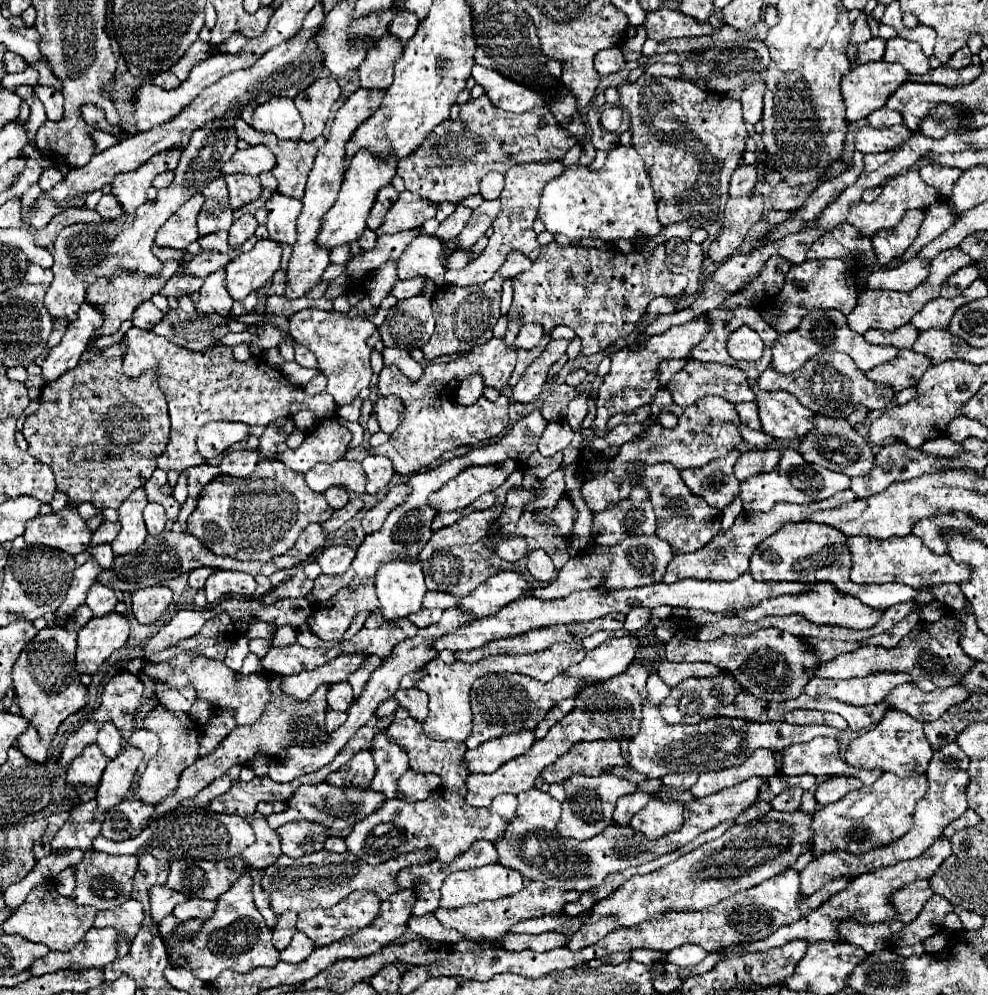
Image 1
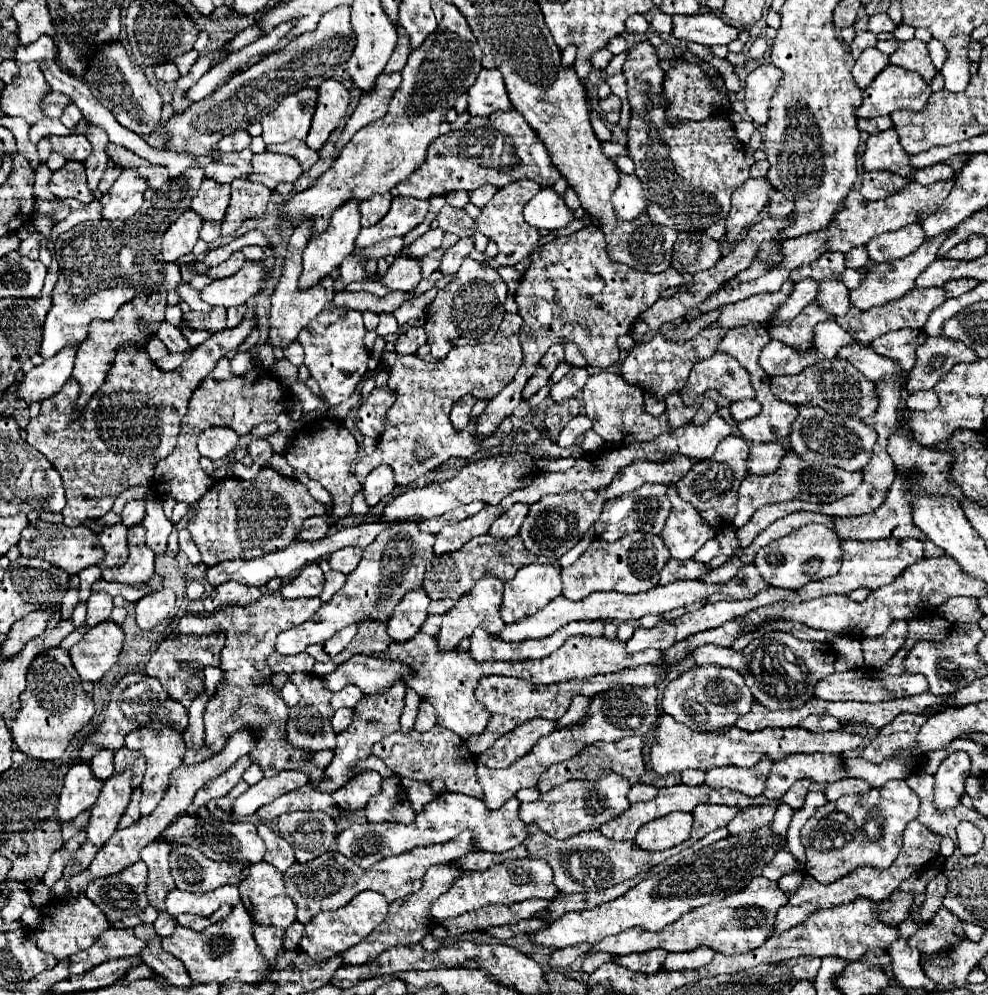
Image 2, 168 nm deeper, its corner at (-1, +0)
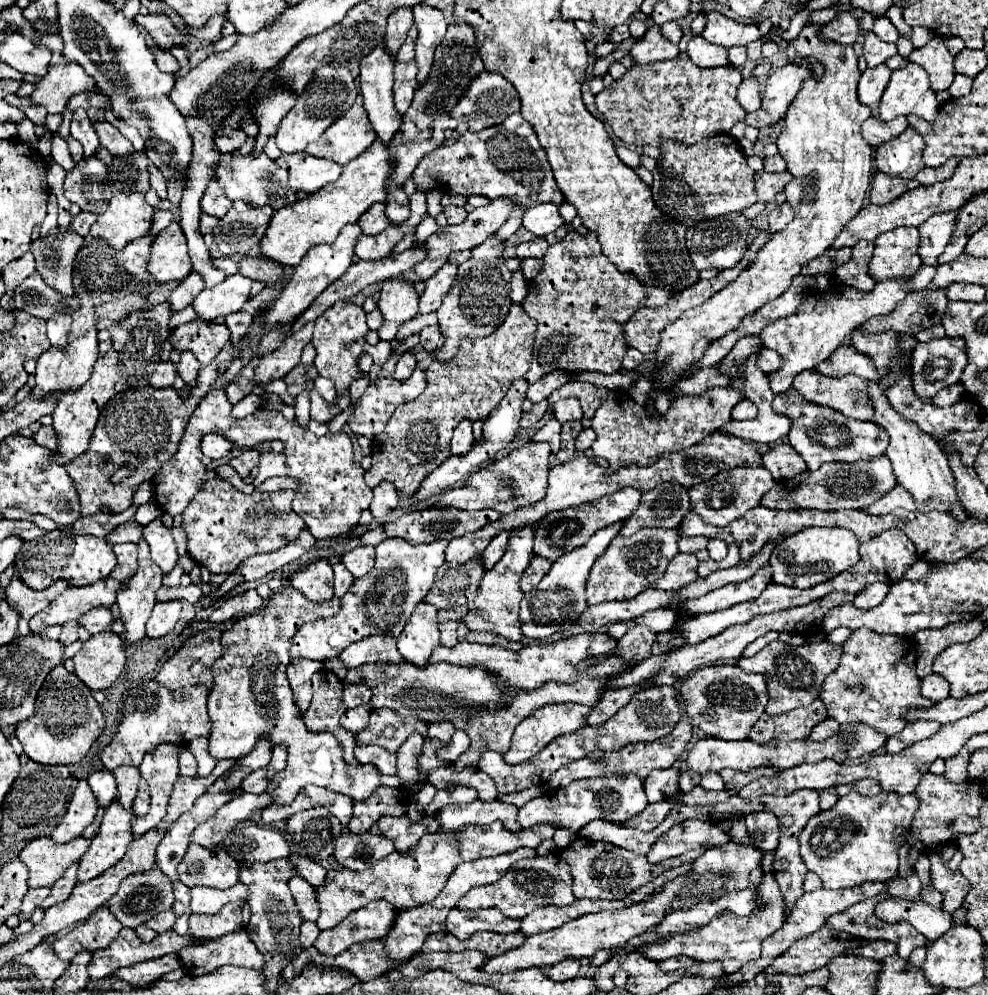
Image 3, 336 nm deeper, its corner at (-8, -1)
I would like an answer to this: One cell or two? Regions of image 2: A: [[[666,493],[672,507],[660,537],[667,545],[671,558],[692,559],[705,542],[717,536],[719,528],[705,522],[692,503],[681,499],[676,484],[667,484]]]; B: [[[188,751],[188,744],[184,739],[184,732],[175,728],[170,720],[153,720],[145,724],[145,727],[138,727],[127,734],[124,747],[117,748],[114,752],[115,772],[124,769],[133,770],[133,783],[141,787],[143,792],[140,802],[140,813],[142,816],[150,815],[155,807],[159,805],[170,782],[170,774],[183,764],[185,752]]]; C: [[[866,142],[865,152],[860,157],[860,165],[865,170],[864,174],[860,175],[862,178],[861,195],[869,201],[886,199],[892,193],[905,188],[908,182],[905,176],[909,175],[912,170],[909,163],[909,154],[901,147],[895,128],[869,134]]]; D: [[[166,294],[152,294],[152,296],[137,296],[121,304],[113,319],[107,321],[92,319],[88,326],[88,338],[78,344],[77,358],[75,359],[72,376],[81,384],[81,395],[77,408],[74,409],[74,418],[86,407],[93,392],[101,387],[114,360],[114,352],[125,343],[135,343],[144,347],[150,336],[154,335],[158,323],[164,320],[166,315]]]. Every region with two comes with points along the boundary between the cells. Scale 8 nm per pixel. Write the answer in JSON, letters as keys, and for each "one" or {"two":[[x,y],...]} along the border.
{"A":"one","B":{"two":[[124,746],[136,749],[145,759],[146,767],[139,785]]},"C":{"two":[[865,171],[885,169],[904,176]]},"D":"one"}

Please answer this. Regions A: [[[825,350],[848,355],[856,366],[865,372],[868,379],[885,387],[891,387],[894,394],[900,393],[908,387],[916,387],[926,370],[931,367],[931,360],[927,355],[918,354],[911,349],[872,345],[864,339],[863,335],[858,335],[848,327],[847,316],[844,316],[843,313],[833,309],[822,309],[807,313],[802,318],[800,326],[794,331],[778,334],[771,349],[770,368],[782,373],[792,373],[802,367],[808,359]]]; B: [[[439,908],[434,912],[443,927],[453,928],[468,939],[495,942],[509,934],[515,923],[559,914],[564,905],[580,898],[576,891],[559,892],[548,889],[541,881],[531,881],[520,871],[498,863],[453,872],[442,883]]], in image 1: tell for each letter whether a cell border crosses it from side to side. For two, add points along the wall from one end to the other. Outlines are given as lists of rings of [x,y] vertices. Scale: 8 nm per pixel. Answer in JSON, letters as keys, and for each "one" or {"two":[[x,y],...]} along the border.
{"A":{"two":[[899,349],[893,358],[864,371]]},"B":{"two":[[531,881],[522,890],[506,897],[450,909],[439,908]]}}

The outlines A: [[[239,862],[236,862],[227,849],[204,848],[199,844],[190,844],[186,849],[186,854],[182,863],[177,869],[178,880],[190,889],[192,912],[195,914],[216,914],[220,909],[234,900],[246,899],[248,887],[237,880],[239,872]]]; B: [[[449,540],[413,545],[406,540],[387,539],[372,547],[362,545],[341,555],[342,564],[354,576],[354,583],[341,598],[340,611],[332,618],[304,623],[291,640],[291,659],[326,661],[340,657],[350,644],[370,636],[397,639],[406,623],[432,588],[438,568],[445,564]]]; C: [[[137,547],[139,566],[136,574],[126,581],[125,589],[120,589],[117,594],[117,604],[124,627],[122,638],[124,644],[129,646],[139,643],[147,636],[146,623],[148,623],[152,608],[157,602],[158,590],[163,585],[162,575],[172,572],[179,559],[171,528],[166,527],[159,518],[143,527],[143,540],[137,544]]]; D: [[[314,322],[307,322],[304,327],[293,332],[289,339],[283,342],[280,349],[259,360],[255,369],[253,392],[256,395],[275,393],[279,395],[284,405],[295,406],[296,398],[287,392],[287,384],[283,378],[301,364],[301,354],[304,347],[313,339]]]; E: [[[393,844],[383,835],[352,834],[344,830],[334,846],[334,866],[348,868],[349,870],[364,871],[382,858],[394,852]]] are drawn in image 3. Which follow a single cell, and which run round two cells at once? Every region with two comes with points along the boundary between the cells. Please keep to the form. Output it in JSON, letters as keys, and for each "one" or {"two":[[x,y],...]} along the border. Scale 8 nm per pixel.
{"A":{"two":[[239,883],[224,889],[208,886],[194,886],[190,889]]},"B":{"two":[[375,547],[374,564],[364,575],[355,579]]},"C":{"two":[[144,538],[149,549],[150,559],[162,574]]},"D":{"two":[[282,379],[280,377],[262,386],[255,386]]},"E":"one"}

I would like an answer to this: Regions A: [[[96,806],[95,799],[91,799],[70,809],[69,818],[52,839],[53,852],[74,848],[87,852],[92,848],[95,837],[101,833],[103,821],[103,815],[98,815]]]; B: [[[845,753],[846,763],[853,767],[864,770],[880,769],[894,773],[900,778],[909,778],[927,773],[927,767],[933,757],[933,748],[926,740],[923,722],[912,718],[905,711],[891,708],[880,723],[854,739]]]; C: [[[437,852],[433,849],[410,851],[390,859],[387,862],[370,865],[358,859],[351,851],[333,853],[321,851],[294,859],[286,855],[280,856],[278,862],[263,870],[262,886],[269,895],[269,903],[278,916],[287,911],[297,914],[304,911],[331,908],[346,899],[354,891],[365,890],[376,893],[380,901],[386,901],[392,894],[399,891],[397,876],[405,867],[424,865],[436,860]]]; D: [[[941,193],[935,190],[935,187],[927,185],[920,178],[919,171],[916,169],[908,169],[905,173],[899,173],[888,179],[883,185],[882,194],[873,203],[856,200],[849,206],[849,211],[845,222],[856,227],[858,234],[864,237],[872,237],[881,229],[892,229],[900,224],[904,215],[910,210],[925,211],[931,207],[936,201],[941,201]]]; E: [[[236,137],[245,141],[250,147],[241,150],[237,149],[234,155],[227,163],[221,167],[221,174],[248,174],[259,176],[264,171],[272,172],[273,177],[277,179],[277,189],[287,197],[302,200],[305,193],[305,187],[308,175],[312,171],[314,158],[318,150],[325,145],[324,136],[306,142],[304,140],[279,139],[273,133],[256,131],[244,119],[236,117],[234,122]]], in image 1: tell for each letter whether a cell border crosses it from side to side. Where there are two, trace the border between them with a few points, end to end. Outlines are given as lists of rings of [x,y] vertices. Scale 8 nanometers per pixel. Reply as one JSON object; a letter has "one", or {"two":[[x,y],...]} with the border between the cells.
{"A":"one","B":"one","C":"one","D":"one","E":{"two":[[250,146],[263,144],[271,152],[275,157],[275,166],[271,171]]}}

